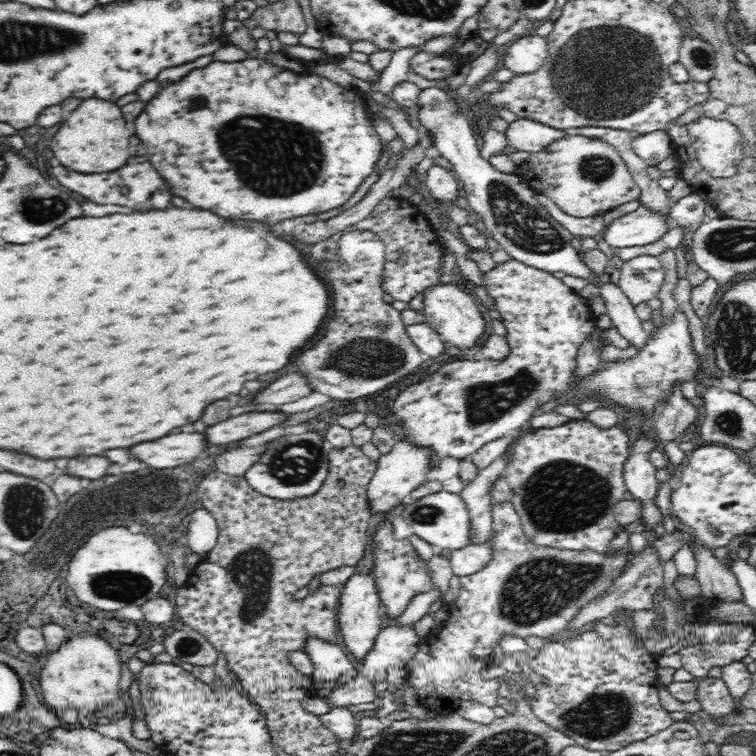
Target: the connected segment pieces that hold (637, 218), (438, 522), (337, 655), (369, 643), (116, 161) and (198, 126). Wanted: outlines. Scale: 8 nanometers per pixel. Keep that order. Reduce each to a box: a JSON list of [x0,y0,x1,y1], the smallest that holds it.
[[599,206,671,250],[403,490,470,551],[301,635,353,683],[337,572,382,662],[50,98,130,172],[135,57,383,224]]

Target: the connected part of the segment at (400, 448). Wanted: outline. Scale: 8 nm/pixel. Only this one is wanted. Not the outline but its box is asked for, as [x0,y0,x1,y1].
[366,435,434,512]

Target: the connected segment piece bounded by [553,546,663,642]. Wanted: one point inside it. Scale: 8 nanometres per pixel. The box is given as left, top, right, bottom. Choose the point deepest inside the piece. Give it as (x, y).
(632, 590)

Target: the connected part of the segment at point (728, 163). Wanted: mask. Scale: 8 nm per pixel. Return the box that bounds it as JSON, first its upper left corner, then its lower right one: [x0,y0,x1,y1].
[686,117,743,178]

